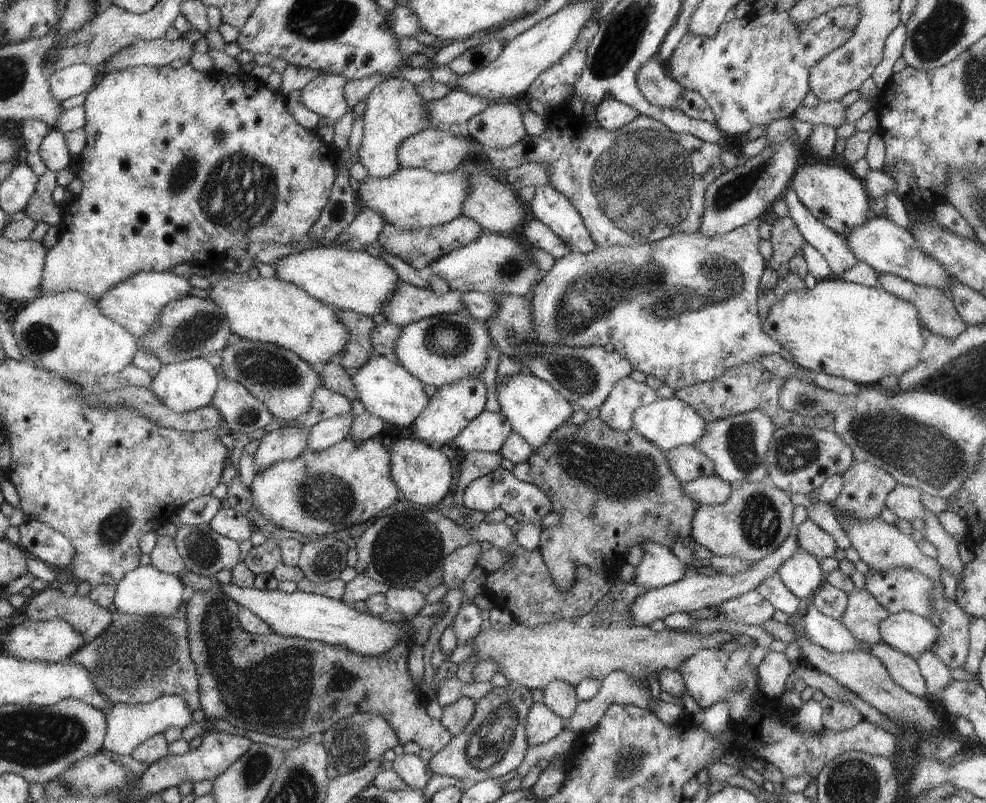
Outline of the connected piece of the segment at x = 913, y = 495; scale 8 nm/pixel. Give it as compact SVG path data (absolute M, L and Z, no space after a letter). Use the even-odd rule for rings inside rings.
M898 483L886 499L886 508L896 514L898 518L912 521L915 518L924 519L927 508L922 504L921 492L915 488Z

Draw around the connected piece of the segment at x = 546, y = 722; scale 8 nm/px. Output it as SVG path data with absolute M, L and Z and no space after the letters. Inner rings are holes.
M533 703L528 720L526 736L529 738L529 746L544 744L566 728L566 719L544 703Z

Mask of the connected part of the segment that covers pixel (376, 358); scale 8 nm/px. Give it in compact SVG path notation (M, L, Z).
M374 354L369 362L352 372L354 388L358 391L358 400L370 414L381 418L386 423L396 426L410 426L416 422L421 412L429 403L424 385L409 369L404 368L398 361L387 356Z

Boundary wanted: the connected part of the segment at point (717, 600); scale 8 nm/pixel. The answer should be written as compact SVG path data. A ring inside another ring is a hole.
M794 525L791 535L777 551L772 552L765 559L753 562L752 566L746 572L738 572L734 576L728 576L728 574L722 573L714 574L714 576L706 576L702 573L690 572L683 579L677 580L676 582L642 592L636 597L632 608L630 608L632 620L634 620L636 626L648 626L654 620L663 620L663 618L666 618L666 616L672 613L690 613L699 608L718 606L718 604L724 603L726 600L730 600L730 598L740 596L745 592L758 588L766 580L766 576L777 572L778 568L786 560L792 558L798 548L800 548L798 544L798 529Z

